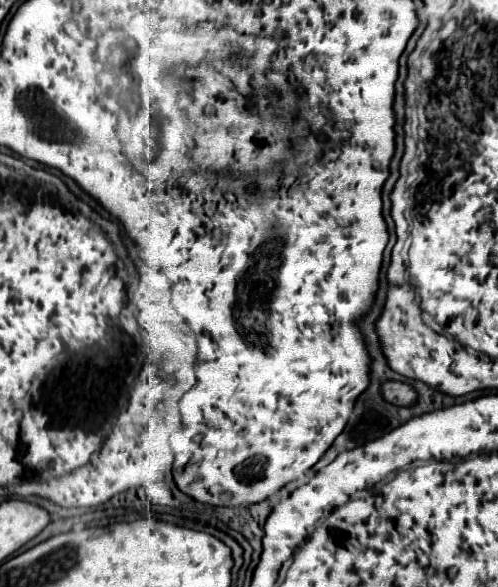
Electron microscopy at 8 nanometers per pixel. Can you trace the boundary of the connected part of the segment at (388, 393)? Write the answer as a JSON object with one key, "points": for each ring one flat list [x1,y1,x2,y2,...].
{"points":[[387,380,381,384,381,394,387,402,397,404,397,406,411,406,417,400,415,390,405,384,405,382,397,382,397,380]]}

